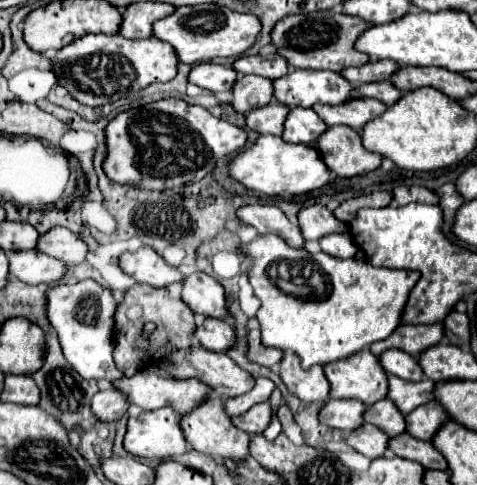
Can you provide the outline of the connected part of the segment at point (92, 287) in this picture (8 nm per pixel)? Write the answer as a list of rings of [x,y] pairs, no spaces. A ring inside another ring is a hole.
[[[82,280],[76,284],[56,284],[56,286],[50,286],[46,292],[48,322],[58,334],[64,358],[82,378],[116,380],[124,376],[116,368],[112,358],[112,350],[114,350],[112,316],[116,312],[116,306],[118,304],[112,292],[108,288],[102,288],[94,280]]]

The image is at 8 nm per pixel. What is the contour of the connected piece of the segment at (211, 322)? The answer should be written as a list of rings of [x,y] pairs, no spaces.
[[[204,318],[204,324],[196,326],[194,338],[212,352],[224,352],[236,342],[234,328],[220,318]]]

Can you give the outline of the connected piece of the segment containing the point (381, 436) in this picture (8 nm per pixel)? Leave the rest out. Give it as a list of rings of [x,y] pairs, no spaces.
[[[362,424],[360,428],[352,430],[344,440],[348,446],[358,450],[360,454],[374,460],[374,458],[380,458],[386,454],[390,438],[380,428],[376,428],[372,424]]]

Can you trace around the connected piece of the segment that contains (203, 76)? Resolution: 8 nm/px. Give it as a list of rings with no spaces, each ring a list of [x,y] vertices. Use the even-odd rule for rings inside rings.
[[[212,62],[196,64],[196,66],[192,66],[192,72],[188,74],[190,84],[196,84],[210,92],[228,92],[232,88],[232,84],[236,82],[236,78],[238,78],[238,74],[232,68],[212,64]]]

